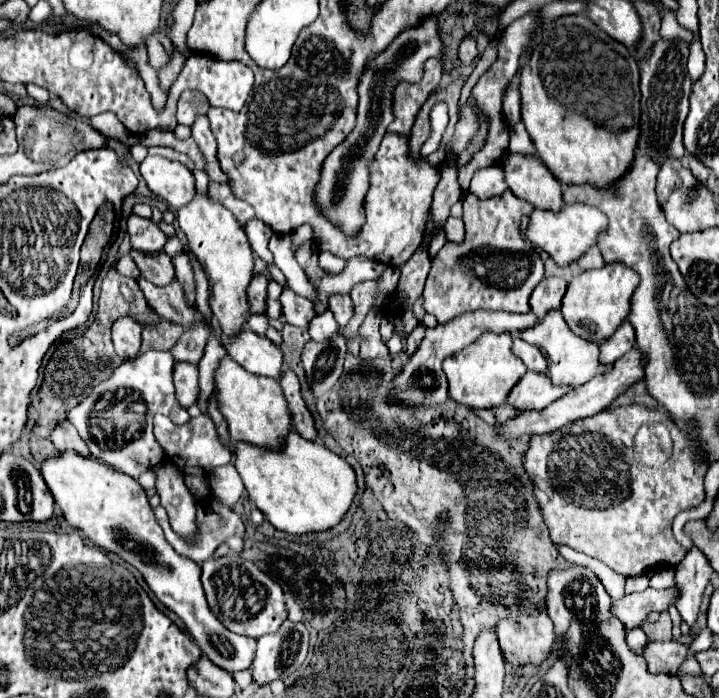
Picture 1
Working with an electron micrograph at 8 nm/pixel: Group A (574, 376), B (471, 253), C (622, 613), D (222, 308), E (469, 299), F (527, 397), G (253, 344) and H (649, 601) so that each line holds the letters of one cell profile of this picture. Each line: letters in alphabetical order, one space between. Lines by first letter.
A
B E
C H
D
F
G

